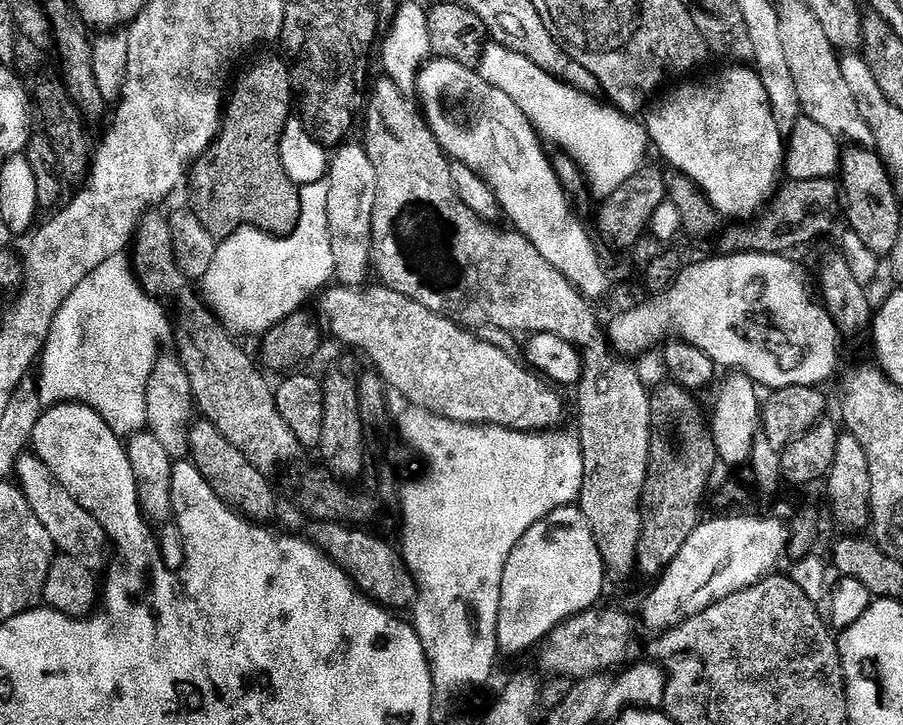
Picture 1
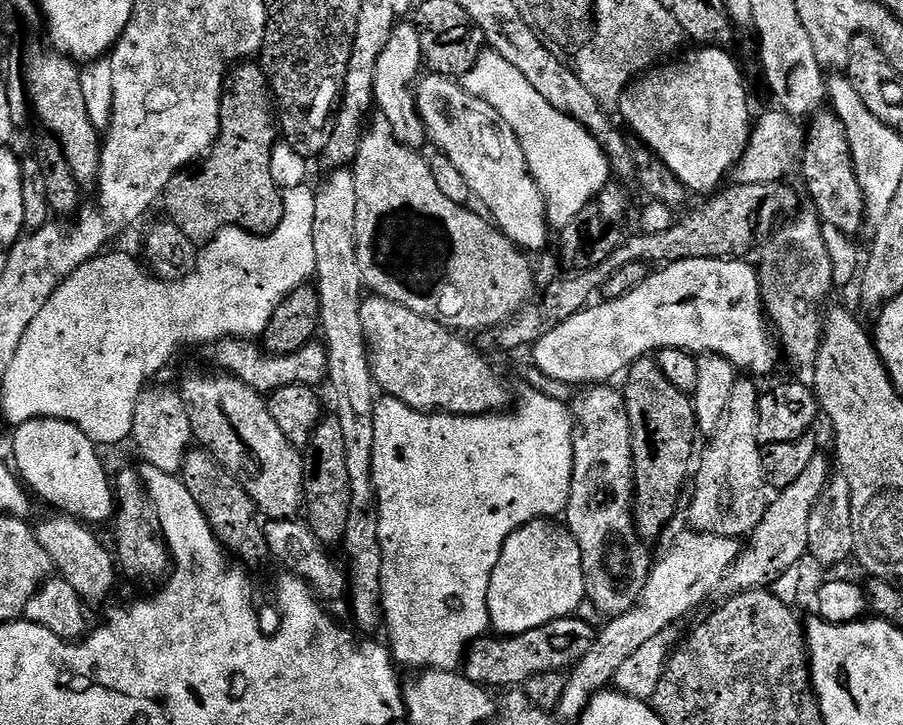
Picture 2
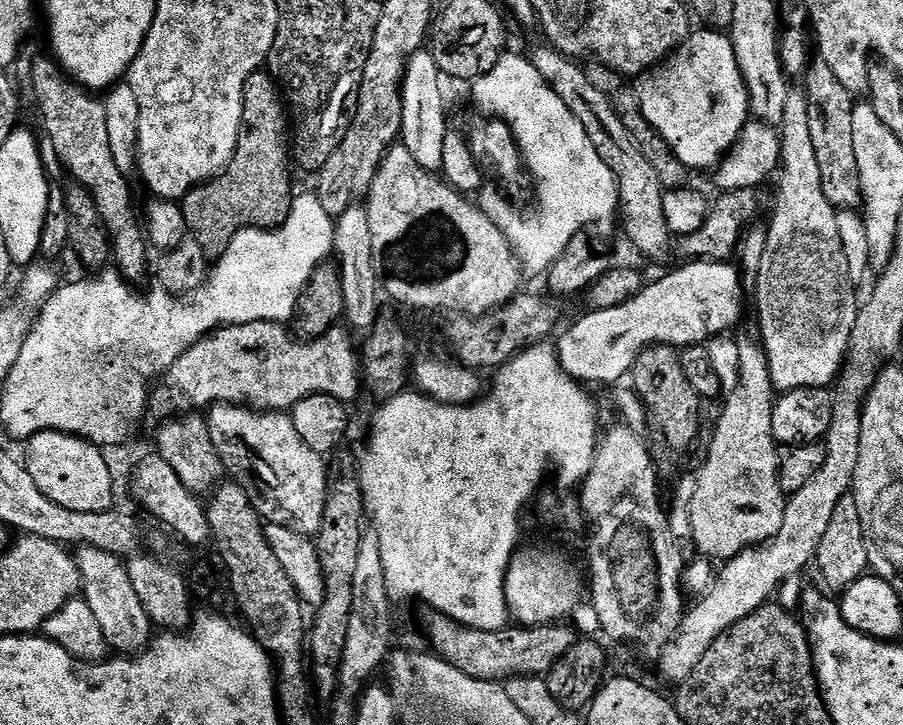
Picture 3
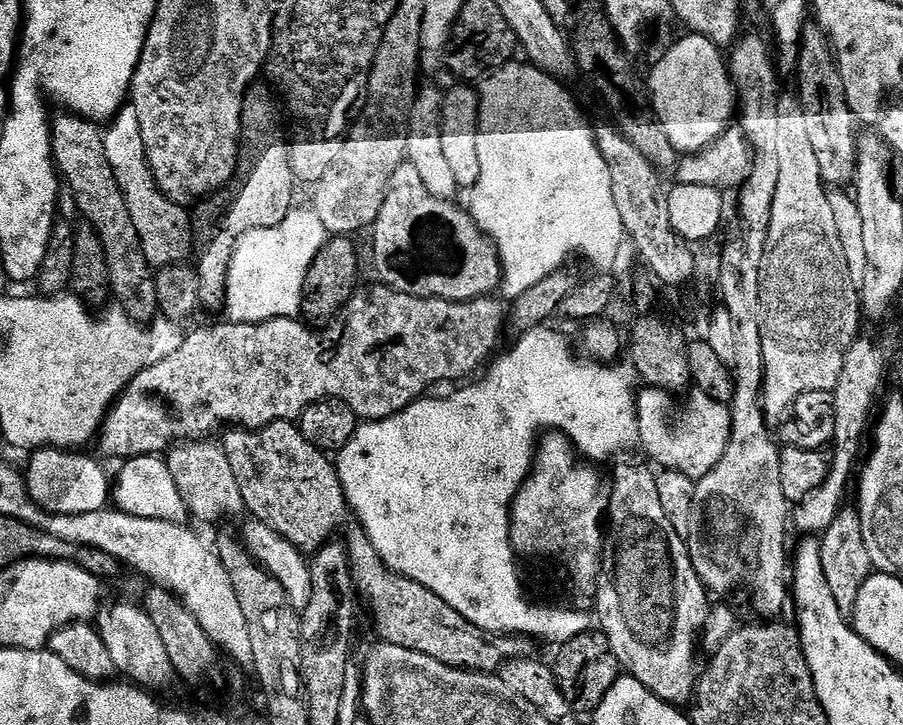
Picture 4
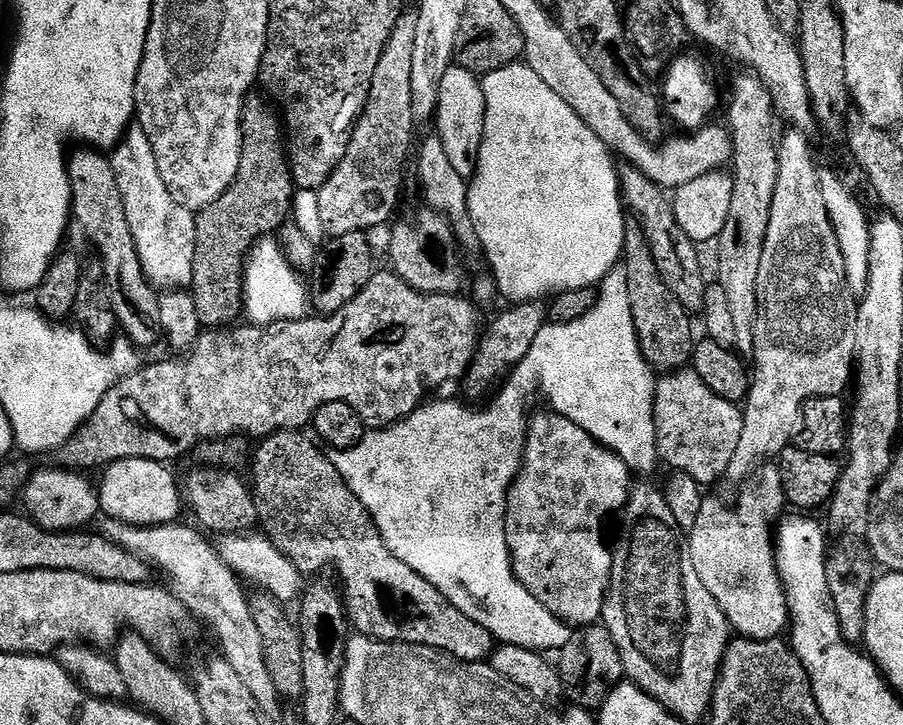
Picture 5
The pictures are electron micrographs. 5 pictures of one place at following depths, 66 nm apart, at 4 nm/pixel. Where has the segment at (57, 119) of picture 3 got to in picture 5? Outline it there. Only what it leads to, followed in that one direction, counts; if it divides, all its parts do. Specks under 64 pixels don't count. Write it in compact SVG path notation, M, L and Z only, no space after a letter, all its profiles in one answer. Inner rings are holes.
M78 148L73 155L69 155L67 161L73 195L73 217L84 226L98 246L98 258L104 267L117 323L123 335L136 347L145 350L144 348L154 345L157 340L159 342L162 336L160 297L143 272L112 161L105 153L93 148Z

